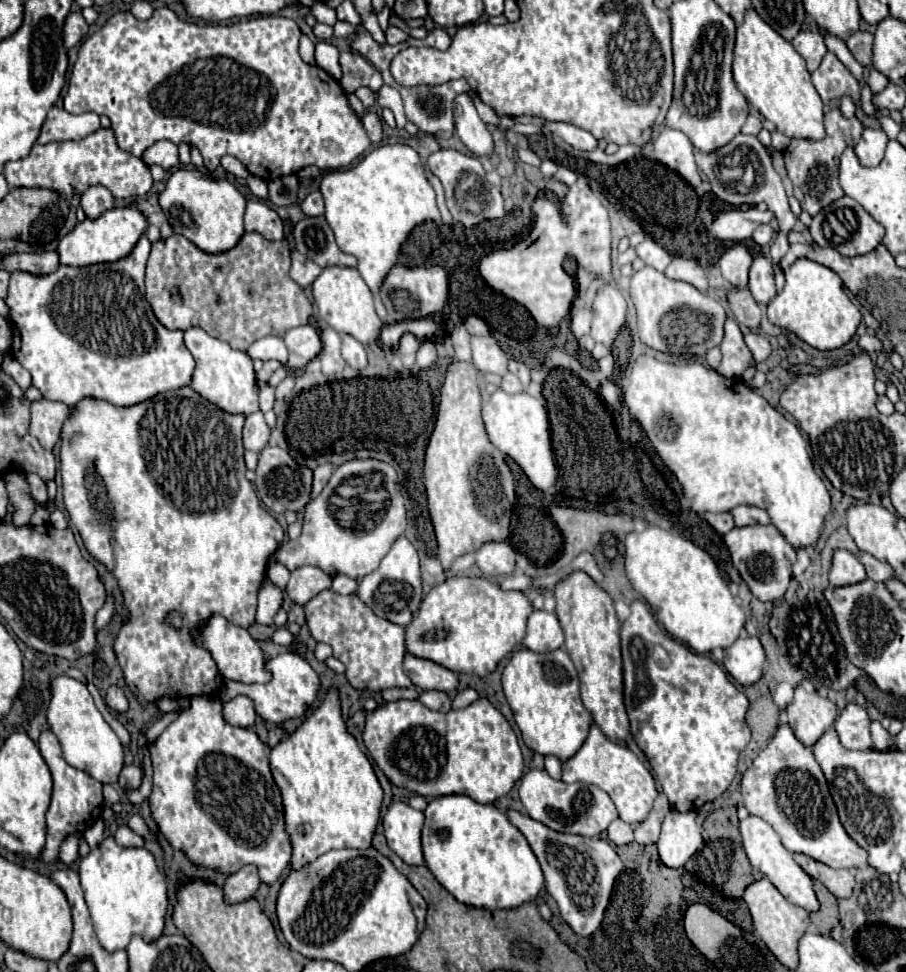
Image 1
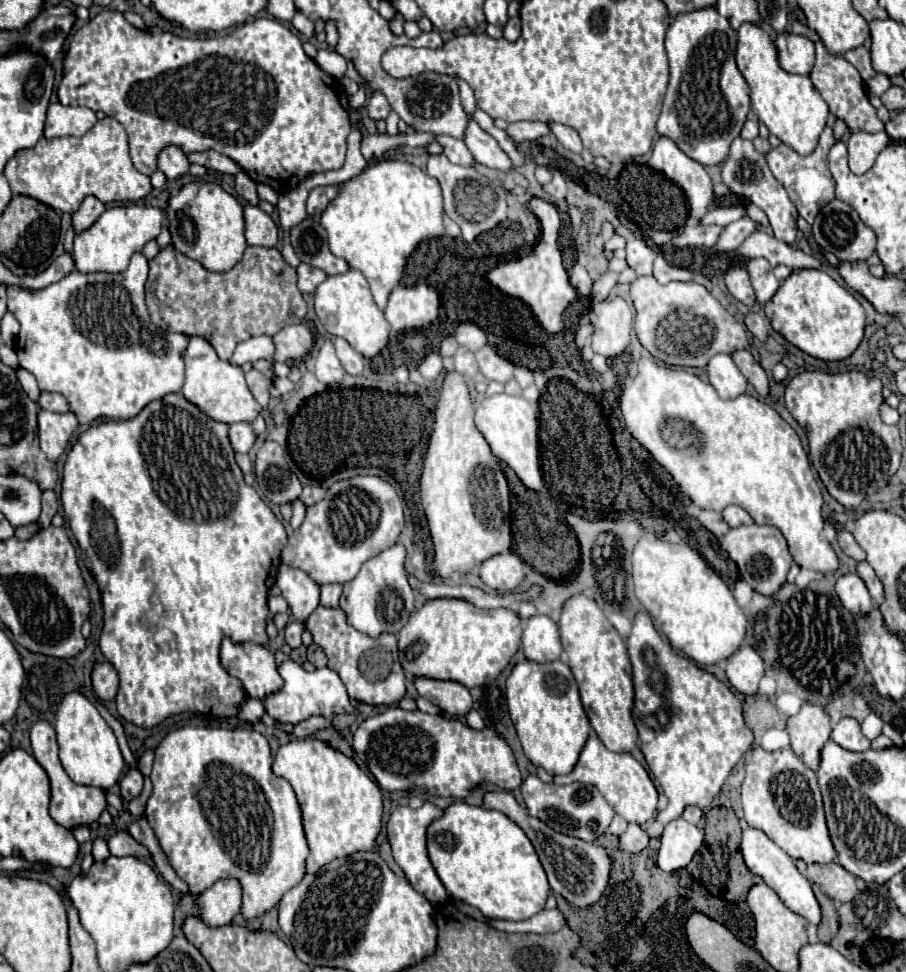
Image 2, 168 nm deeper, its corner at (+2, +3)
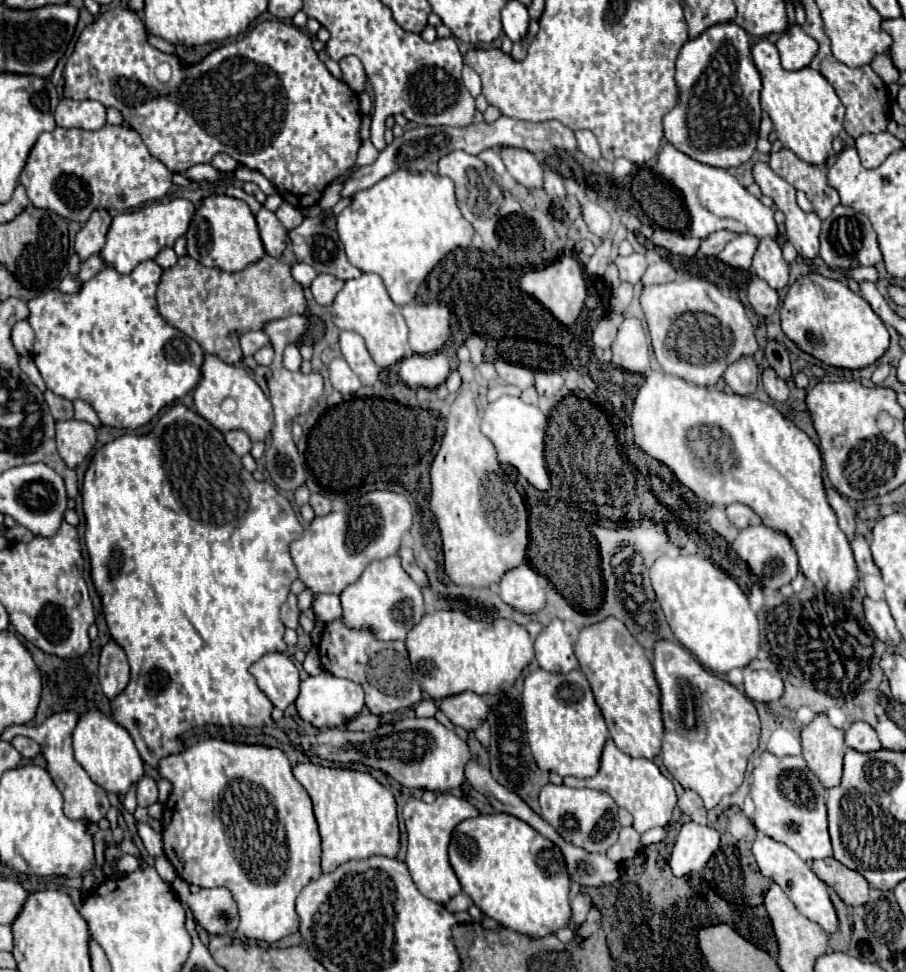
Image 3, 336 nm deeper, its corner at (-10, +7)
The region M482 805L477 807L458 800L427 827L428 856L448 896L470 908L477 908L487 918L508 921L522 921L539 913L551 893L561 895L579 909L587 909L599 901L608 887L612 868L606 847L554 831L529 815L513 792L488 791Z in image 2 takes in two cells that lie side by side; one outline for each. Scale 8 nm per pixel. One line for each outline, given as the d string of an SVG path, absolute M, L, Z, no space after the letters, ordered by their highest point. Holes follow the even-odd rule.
M488 791L482 805L486 809L504 813L506 817L523 829L539 856L539 862L547 875L551 893L561 895L567 902L579 909L587 909L599 901L605 888L608 887L612 868L612 861L607 854L606 847L554 831L543 821L529 815L525 806L520 806L513 792Z
M461 800L451 803L426 830L426 846L433 869L437 872L448 896L470 908L477 908L490 919L522 921L544 909L551 894L547 875L539 856L525 832L504 813L469 805Z

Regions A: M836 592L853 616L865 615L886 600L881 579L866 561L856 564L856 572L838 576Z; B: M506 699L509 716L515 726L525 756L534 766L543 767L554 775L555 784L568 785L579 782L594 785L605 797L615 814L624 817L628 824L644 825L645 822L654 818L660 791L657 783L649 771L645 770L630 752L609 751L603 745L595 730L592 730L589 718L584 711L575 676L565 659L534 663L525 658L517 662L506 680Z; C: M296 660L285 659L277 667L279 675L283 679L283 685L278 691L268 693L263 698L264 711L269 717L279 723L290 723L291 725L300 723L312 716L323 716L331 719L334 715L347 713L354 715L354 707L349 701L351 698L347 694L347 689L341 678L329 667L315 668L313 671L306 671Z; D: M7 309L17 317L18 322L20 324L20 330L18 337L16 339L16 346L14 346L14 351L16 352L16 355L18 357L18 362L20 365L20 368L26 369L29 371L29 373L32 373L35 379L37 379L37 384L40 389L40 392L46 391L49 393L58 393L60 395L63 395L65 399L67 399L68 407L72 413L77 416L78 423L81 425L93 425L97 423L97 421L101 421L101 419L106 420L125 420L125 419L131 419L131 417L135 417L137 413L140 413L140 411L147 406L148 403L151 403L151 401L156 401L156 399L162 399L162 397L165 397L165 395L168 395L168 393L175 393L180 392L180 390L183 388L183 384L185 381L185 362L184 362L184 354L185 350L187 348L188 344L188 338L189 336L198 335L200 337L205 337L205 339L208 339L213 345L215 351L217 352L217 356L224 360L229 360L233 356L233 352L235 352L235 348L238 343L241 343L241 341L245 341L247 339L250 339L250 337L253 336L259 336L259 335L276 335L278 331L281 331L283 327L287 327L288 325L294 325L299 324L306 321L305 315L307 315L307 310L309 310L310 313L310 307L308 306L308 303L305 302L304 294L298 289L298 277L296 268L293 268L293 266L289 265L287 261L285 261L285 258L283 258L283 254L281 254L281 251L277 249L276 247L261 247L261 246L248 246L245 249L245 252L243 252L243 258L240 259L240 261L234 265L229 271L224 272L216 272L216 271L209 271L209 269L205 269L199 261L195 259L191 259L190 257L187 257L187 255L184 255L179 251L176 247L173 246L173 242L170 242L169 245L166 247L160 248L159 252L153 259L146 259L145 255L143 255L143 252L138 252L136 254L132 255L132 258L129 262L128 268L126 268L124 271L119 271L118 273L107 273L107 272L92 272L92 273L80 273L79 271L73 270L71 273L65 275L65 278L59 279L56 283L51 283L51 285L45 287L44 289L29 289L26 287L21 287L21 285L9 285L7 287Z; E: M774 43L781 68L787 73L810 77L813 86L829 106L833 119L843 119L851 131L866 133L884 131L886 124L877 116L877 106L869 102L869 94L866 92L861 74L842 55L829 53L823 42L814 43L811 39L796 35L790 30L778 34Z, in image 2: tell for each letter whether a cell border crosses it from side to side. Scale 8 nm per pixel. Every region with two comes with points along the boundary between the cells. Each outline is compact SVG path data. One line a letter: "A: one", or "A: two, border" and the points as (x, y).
A: two, border (856, 571), (866, 588), (875, 604)
B: two, border (591, 729), (570, 771), (554, 776)
C: one
D: two, border (148, 260), (147, 278), (143, 291), (149, 317), (161, 328), (182, 332), (188, 337)
E: two, border (814, 43), (815, 57), (808, 75)

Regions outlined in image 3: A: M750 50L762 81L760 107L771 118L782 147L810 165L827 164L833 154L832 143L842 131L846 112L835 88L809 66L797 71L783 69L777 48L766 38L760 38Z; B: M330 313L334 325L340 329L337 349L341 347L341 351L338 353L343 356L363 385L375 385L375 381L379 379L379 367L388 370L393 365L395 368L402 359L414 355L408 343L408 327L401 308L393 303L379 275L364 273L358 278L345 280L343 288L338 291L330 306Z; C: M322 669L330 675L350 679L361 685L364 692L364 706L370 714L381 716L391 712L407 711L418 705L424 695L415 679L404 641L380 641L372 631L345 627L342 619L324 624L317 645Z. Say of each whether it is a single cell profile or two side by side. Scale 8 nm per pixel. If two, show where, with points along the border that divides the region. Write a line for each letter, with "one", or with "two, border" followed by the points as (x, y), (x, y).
A: one
B: two, border (340, 330), (353, 330), (364, 341), (370, 357), (379, 366)
C: one

